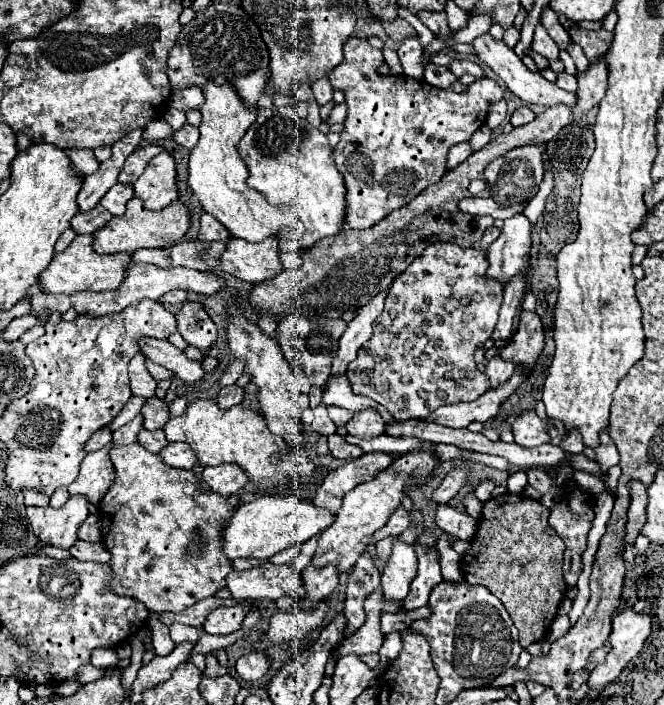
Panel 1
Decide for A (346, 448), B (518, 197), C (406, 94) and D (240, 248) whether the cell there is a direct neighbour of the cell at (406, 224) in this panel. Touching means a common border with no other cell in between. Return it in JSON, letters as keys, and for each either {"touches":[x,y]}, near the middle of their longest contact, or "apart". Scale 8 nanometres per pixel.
{"A":"apart","B":{"touches":[507,152]},"C":{"touches":[397,208]},"D":{"touches":[269,278]}}

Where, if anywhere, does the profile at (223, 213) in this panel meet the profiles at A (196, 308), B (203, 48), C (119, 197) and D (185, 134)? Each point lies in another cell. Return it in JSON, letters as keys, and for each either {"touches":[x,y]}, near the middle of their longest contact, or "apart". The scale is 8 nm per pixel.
{"A":"apart","B":{"touches":[233,91]},"C":"apart","D":{"touches":[197,140]}}

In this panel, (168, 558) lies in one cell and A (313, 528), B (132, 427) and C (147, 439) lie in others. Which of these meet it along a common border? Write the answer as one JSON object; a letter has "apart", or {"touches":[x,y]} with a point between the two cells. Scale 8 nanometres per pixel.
{"A":{"touches":[218,535]},"B":{"touches":[123,445]},"C":{"touches":[146,448]}}

